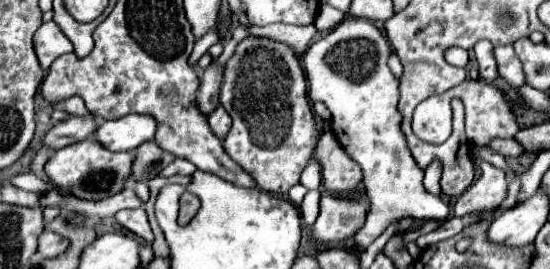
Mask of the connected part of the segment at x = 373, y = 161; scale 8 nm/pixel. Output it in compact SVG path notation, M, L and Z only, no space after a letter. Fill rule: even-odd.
M346 16L332 32L316 40L302 58L302 66L306 72L308 80L308 96L312 102L322 100L328 110L332 112L332 132L342 144L344 152L360 164L362 174L364 174L364 186L366 186L366 196L368 196L368 214L366 214L366 224L354 234L354 242L358 248L366 250L394 220L402 216L410 216L416 220L436 220L444 222L448 218L448 204L440 200L440 196L432 196L424 190L422 178L424 172L416 166L404 134L400 130L402 116L396 108L398 104L398 78L390 72L386 60L392 54L388 40L382 36L382 32L364 18L352 18Z

